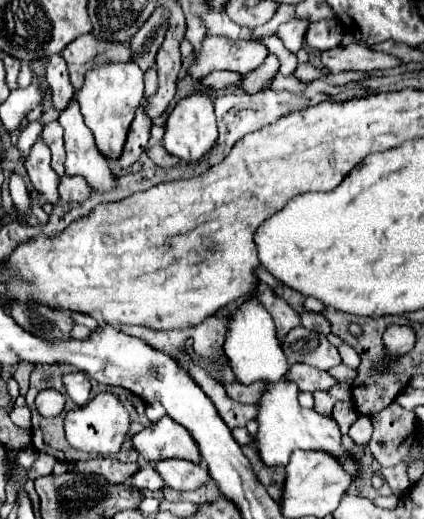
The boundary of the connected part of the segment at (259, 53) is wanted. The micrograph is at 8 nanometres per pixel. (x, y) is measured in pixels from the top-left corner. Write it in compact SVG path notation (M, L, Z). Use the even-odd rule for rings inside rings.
M206 36L202 42L202 54L190 66L190 76L204 78L214 70L230 70L230 72L250 72L256 70L264 58L268 56L268 48L260 40L230 40L226 36Z

